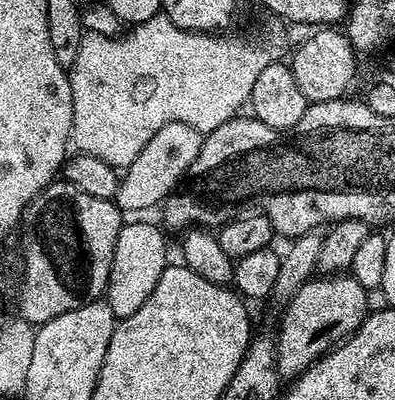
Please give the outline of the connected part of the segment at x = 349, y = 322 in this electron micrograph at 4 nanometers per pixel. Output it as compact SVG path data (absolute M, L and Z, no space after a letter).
M316 275L306 282L298 291L298 295L294 295L294 299L288 301L283 310L284 318L280 321L280 333L275 334L276 369L280 372L281 378L299 377L324 354L336 348L340 342L348 340L370 312L368 297L370 297L369 290L364 289L362 283L358 283L358 279L350 275Z

